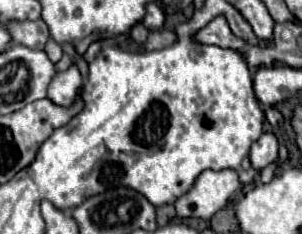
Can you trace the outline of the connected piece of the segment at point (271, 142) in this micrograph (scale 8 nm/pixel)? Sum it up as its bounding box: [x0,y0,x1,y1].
[249,134,279,172]

